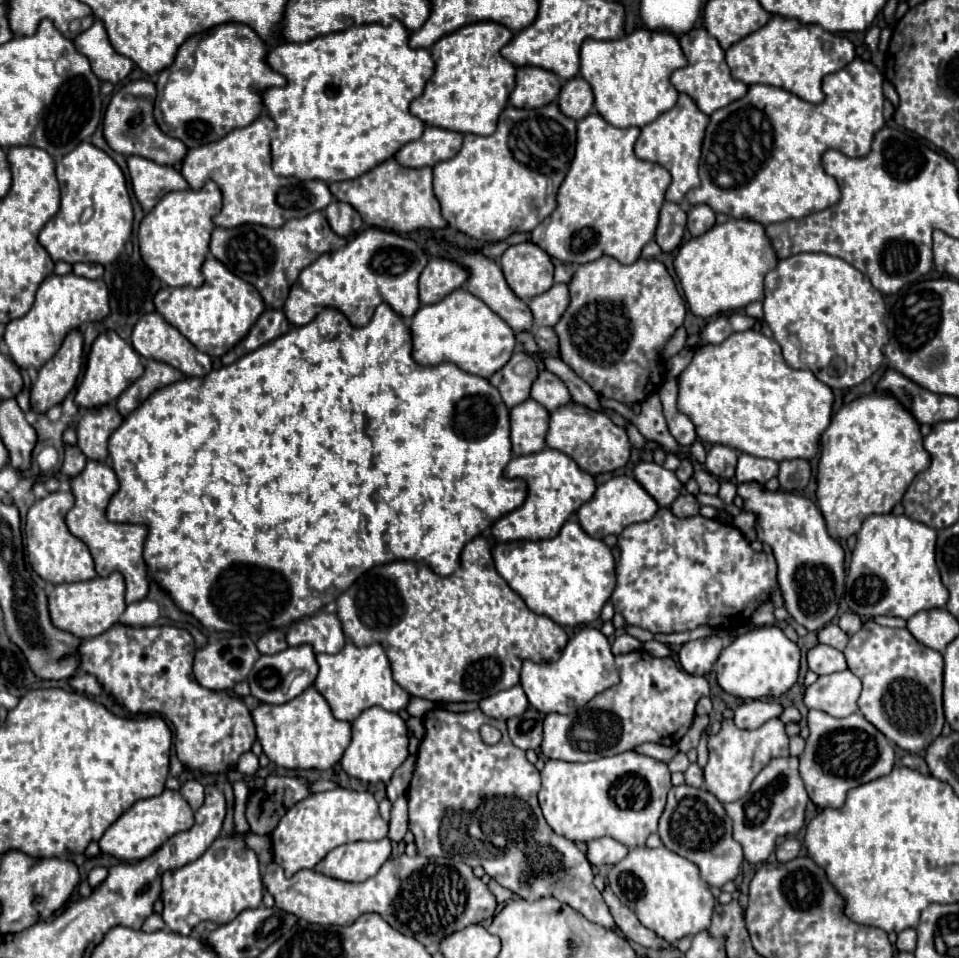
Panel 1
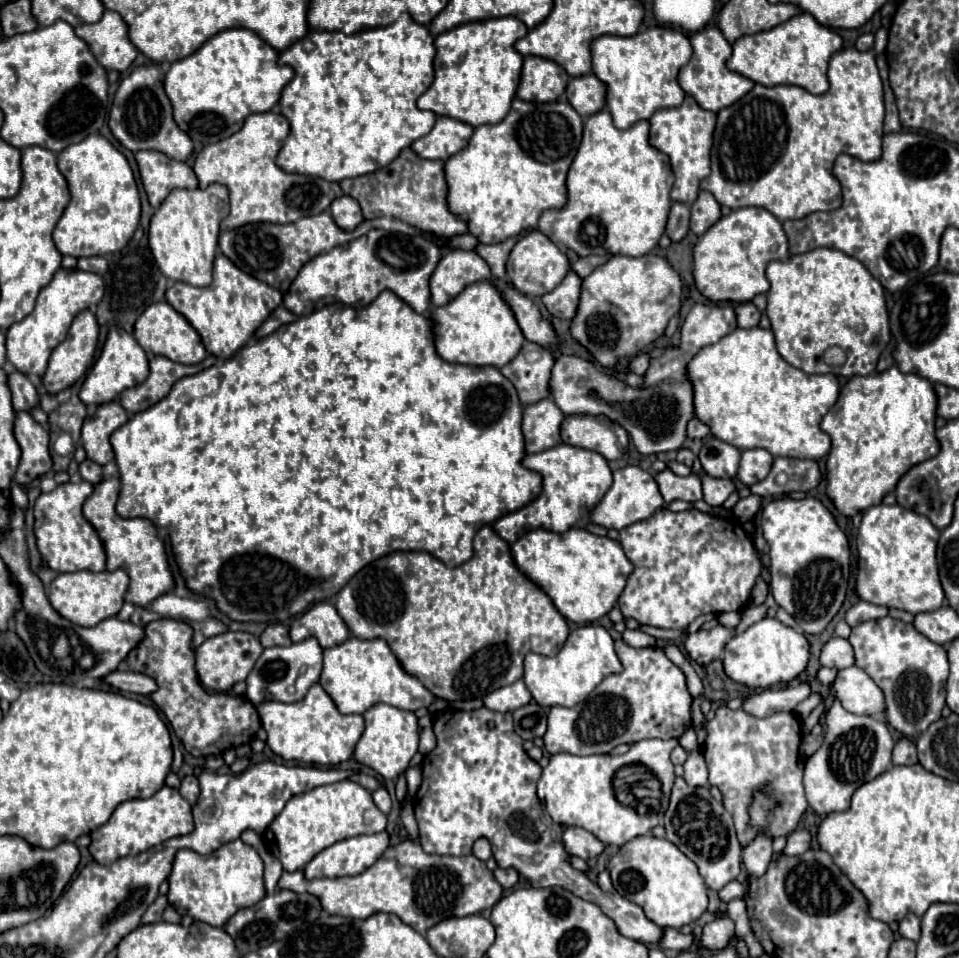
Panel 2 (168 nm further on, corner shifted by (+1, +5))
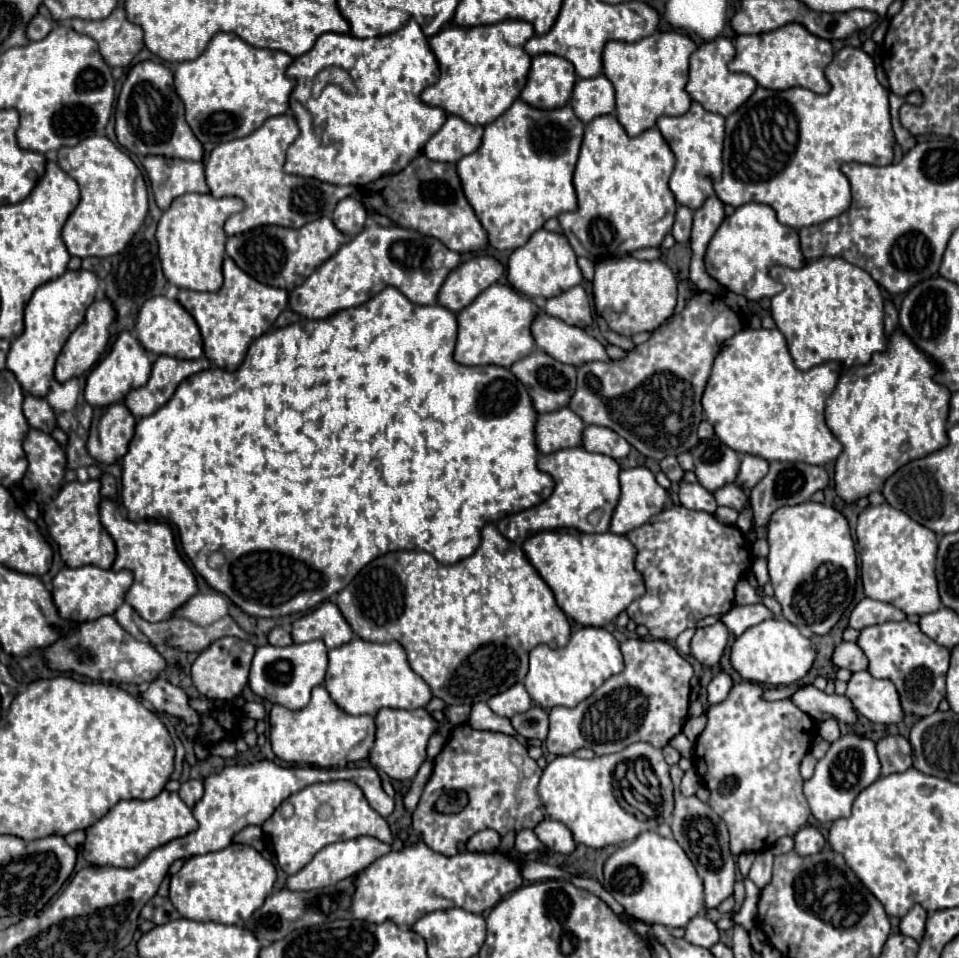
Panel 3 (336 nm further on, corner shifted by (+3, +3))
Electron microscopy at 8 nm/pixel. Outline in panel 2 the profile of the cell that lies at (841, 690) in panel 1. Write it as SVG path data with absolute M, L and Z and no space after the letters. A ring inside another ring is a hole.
M859 666L839 670L837 680L833 682L833 694L851 714L875 716L885 712L883 690Z

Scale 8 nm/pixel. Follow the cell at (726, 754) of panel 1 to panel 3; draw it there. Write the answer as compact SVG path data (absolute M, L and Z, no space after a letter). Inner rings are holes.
M741 682L731 688L729 696L711 706L707 710L707 728L701 732L701 736L695 742L695 754L693 764L711 792L709 806L721 814L729 828L731 836L731 852L739 856L741 852L759 852L769 850L779 838L783 836L795 836L795 832L807 822L809 818L809 804L803 796L803 778L799 774L799 762L809 752L811 736L817 734L817 728L813 720L797 710L793 702L789 700L777 700L777 702L765 702L761 698L759 684Z

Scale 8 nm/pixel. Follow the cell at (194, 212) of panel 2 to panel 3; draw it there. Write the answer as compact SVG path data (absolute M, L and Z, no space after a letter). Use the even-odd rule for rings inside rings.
M183 194L177 196L171 206L163 212L157 224L157 246L159 246L159 260L165 278L187 290L197 292L215 292L223 284L221 264L225 256L225 240L227 234L223 232L225 220L243 210L243 202L235 196L213 198L211 194Z

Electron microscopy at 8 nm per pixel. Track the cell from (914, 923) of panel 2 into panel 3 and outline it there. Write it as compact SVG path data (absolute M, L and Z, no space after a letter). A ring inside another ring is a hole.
M913 906L903 918L901 918L901 934L913 938L913 940L921 940L923 938L923 932L925 932L925 918L927 918L927 912L921 908L921 906Z

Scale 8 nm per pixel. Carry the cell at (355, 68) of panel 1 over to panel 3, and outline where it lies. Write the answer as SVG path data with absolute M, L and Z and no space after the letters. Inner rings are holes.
M413 18L391 34L365 40L337 32L321 34L309 52L291 62L287 74L297 80L289 108L299 126L299 136L287 150L283 166L287 174L309 176L329 184L365 186L385 174L401 172L423 152L425 142L447 118L441 108L431 108L419 98L427 86L439 80L439 66L425 34ZM329 66L343 68L353 78L357 86L357 94L353 96L357 114L337 114L333 120L315 120L309 108L313 80Z

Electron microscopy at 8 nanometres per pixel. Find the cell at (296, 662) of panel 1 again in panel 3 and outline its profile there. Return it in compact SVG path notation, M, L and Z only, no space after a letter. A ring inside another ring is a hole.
M311 640L303 644L291 644L285 648L279 646L261 646L257 648L249 672L249 688L253 694L269 700L271 704L285 706L289 710L301 710L309 702L311 688L319 686L327 670L327 648L321 640Z

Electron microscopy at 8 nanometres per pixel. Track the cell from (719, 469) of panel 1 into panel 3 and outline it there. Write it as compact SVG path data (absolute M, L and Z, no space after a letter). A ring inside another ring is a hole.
M709 438L693 448L695 474L709 492L733 482L739 470L739 454L725 446L719 438Z

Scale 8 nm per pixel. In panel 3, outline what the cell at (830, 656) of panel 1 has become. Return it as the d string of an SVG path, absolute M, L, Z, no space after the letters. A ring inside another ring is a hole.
M841 642L841 644L837 644L835 650L833 650L831 660L833 660L833 664L837 668L847 668L851 672L867 668L867 658L865 658L863 650L855 642Z

